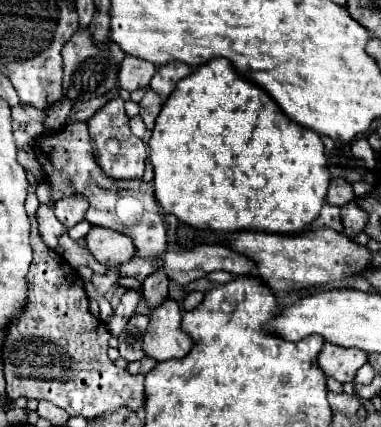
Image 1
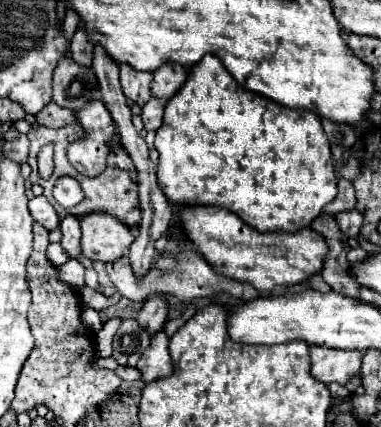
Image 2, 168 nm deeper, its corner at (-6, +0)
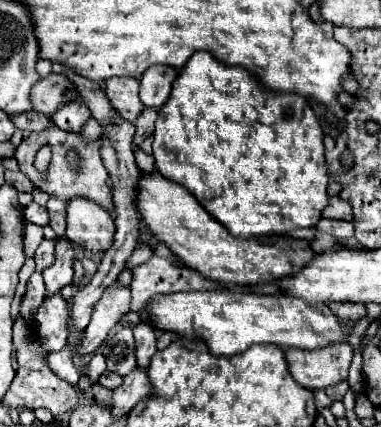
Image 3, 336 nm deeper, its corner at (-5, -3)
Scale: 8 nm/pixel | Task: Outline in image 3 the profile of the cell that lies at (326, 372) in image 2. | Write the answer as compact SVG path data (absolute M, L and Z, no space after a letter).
M333 342L333 346L317 350L283 348L287 366L297 384L313 390L327 388L347 380L347 370L353 358L349 342Z

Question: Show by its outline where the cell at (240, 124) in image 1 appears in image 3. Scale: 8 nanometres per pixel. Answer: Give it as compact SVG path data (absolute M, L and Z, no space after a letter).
M205 50L193 54L175 78L169 102L159 108L153 134L157 170L165 178L185 186L217 222L241 238L317 226L321 210L329 200L323 152L323 130L305 98L261 90L249 70L221 66Z

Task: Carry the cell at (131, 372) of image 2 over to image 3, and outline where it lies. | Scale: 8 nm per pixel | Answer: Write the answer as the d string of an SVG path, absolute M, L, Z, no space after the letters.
M105 370L105 372L99 376L99 384L101 384L101 386L105 386L105 388L109 388L109 390L117 388L121 382L123 382L123 378L121 378L119 374L109 372L109 370Z

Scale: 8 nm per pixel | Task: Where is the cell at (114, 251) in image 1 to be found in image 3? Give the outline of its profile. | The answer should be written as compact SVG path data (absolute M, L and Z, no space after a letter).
M87 198L67 202L65 238L89 252L105 252L113 244L115 222L107 210Z

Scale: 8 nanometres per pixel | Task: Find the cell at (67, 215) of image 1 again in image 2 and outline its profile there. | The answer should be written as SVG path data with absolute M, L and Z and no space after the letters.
M66 215L60 223L60 231L62 231L62 247L70 253L72 259L80 259L85 268L90 268L93 262L82 255L80 251L80 217L76 215Z

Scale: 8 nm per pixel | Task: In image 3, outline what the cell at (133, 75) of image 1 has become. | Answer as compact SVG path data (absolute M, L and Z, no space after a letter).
M109 78L105 86L105 94L119 116L135 122L143 110L143 102L139 100L139 82L135 78Z

